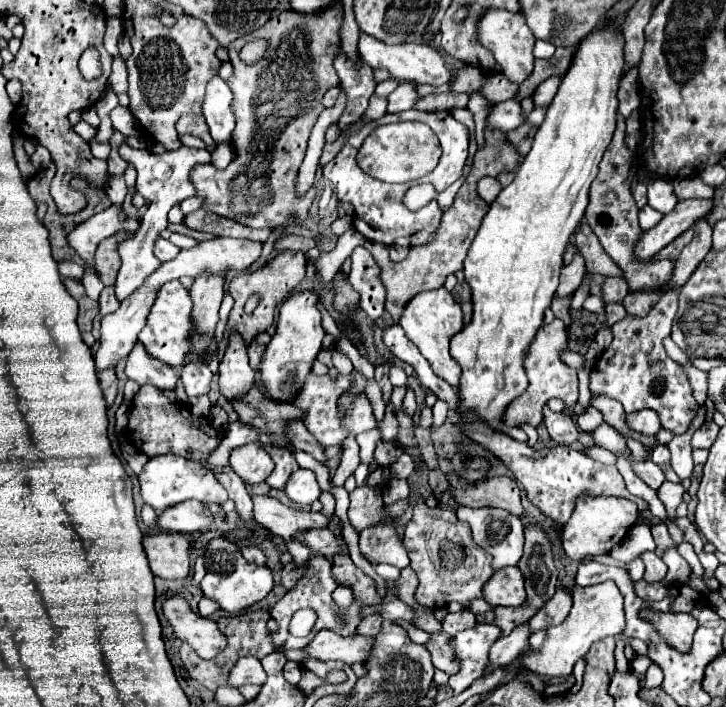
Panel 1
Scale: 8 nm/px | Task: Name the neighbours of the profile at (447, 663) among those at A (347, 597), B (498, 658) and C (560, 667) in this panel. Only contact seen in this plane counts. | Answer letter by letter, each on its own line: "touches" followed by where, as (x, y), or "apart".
A: apart
B: apart
C: apart

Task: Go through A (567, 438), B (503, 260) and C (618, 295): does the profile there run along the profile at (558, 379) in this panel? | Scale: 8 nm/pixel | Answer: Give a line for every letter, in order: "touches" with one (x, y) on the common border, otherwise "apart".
A: touches (542, 412)
B: touches (518, 395)
C: apart

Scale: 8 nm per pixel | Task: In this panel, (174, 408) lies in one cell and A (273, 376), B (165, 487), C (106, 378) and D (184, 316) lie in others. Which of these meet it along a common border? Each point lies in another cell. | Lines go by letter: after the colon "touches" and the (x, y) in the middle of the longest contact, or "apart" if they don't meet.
A: apart
B: touches (181, 457)
C: apart
D: apart

